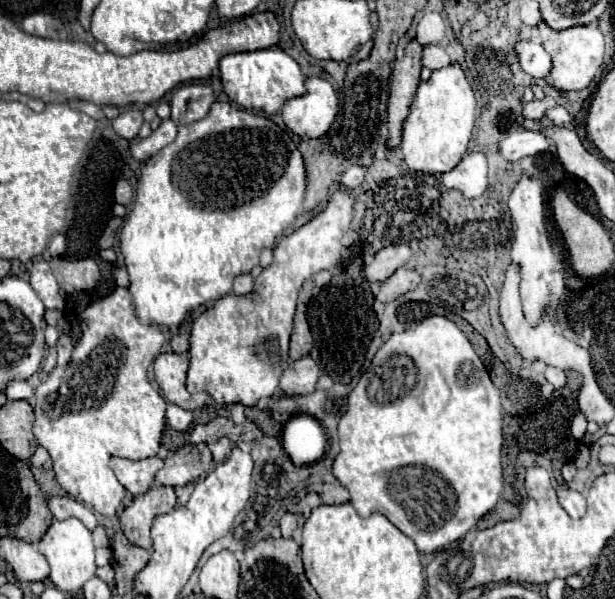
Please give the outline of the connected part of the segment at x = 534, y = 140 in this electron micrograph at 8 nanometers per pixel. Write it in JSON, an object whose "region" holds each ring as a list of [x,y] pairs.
{"region":[[[521,128],[513,136],[509,136],[501,142],[499,152],[503,156],[511,156],[509,160],[519,160],[525,156],[535,156],[535,154],[547,150],[549,146],[551,146],[551,140],[543,132]]]}

